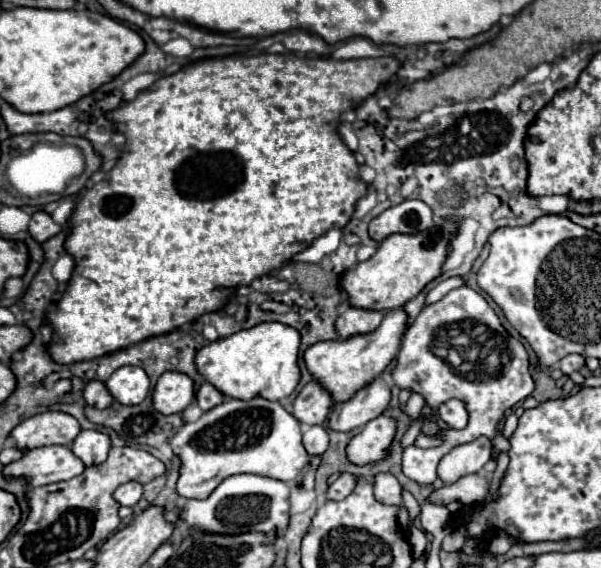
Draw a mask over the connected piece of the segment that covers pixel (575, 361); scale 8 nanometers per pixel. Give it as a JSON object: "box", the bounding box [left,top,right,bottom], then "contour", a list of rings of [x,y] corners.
{"box":[559,354,585,376],"contour":[[[569,354],[569,356],[565,356],[565,358],[559,362],[559,370],[561,370],[565,376],[581,370],[583,366],[585,366],[585,356],[581,356],[581,354]]]}

